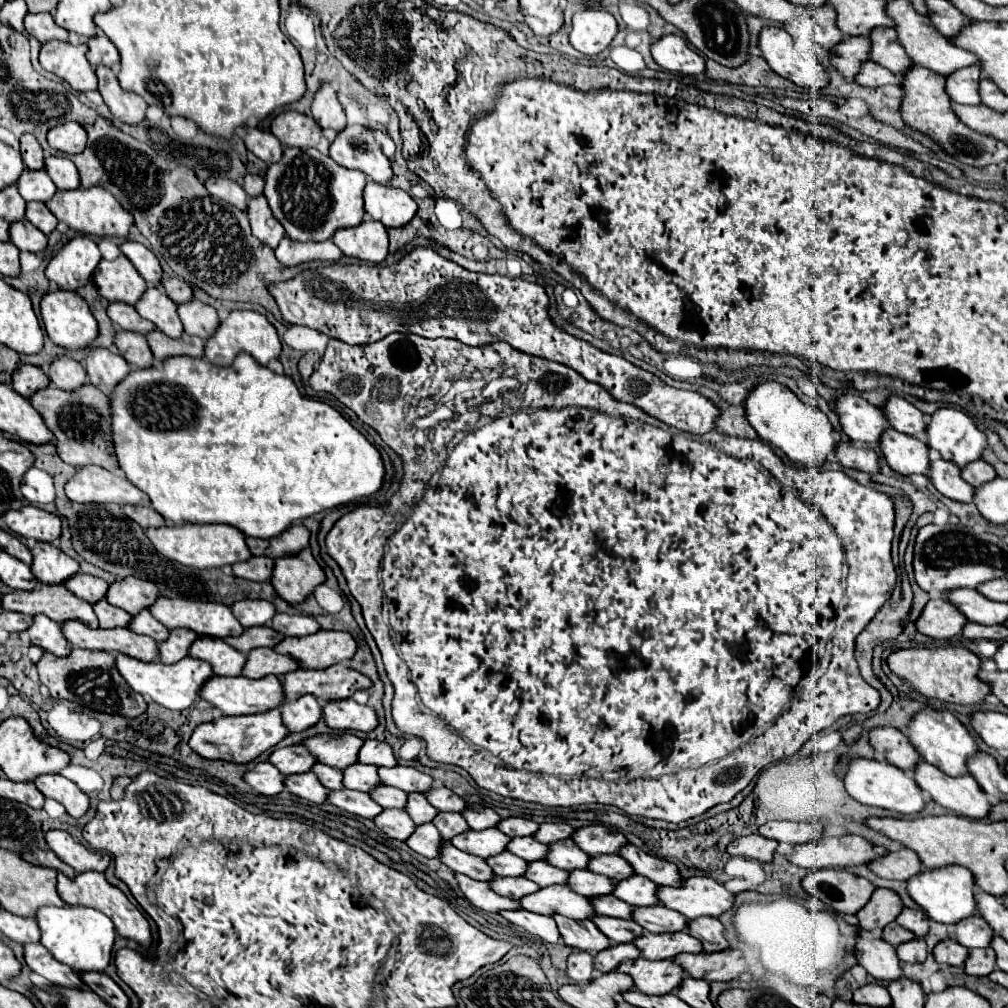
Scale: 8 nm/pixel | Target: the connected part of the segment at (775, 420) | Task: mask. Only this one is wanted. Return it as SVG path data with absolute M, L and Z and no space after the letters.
M761 382L757 388L753 388L747 396L745 408L747 420L755 428L759 438L785 452L785 456L795 464L823 468L829 460L827 456L835 452L839 444L839 438L831 428L827 416L819 408L801 402L789 388L779 382Z

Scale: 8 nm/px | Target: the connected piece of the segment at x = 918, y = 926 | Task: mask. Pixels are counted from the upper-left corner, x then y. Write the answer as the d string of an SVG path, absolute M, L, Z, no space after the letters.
M903 908L903 912L897 916L897 922L915 932L915 936L925 936L929 930L929 918L921 908Z

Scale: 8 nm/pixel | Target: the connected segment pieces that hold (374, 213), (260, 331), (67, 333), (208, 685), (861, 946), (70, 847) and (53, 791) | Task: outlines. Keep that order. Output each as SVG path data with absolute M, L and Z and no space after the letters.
M369 182L363 192L365 198L365 212L381 222L387 228L401 228L411 222L411 218L417 214L415 200L389 184L377 184Z
M235 310L235 312L231 312L229 318L221 322L221 326L213 334L213 338L209 338L205 342L205 358L211 364L217 364L221 368L233 364L233 360L243 352L251 354L263 366L267 366L271 360L277 360L283 352L283 346L281 346L281 340L277 336L275 326L263 314L253 312L253 310Z
M65 290L47 292L41 300L41 318L51 342L57 342L57 346L65 346L65 350L73 350L73 352L85 350L99 336L97 320L93 318L87 302L77 292L65 292Z
M213 676L201 686L201 698L223 714L255 714L277 708L283 700L283 688L277 676L259 680L245 676Z
M859 932L855 938L855 956L857 962L865 966L865 970L877 980L891 982L903 976L895 948L889 946L889 942L883 938L865 938Z
M49 830L45 834L45 840L49 848L75 872L105 872L109 868L109 854L95 852L85 848L81 842L71 838L71 834L63 830Z
M59 774L39 776L35 780L35 786L45 794L45 798L53 798L61 802L67 814L71 814L73 818L81 818L89 810L89 796L75 782Z

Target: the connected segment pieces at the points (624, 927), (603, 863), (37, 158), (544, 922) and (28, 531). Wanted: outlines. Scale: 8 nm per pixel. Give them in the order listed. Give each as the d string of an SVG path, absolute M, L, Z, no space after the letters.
M595 914L593 924L599 926L599 930L613 942L613 944L621 944L621 942L631 942L637 936L641 936L643 928L633 922L633 920L619 920L619 918L605 918Z
M617 854L591 856L587 870L603 874L603 876L607 876L611 880L623 880L623 878L633 874L633 868L621 856L617 856Z
M23 134L21 136L21 156L23 156L25 166L31 168L31 170L41 170L45 166L43 150L41 150L41 146L35 140L33 134Z
M519 908L519 910L501 910L499 912L505 920L509 920L511 924L515 926L521 926L525 928L527 932L543 938L545 942L559 942L559 932L557 932L557 926L555 926L555 920L549 918L549 916L543 916L543 914L533 914L525 908Z
M31 504L19 510L7 510L3 514L5 524L13 534L23 538L33 538L39 542L51 542L61 536L61 520L57 514L45 512Z

